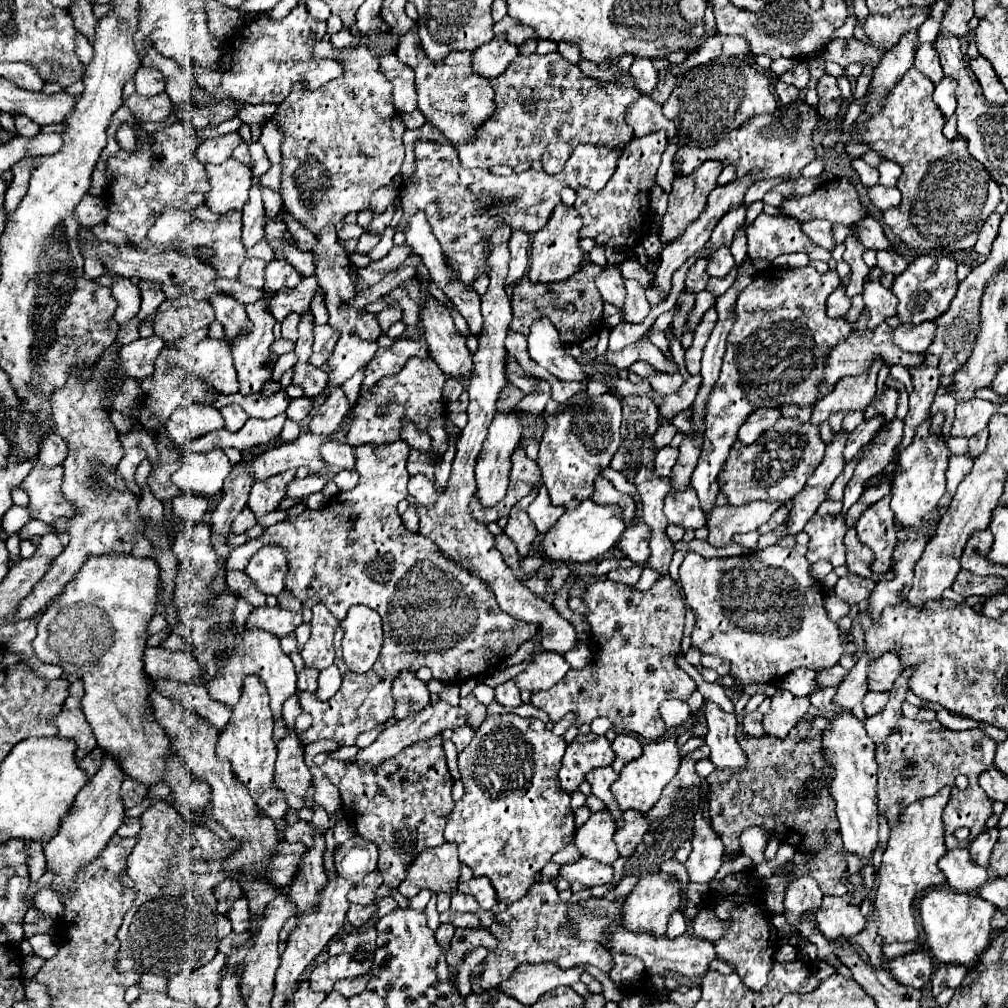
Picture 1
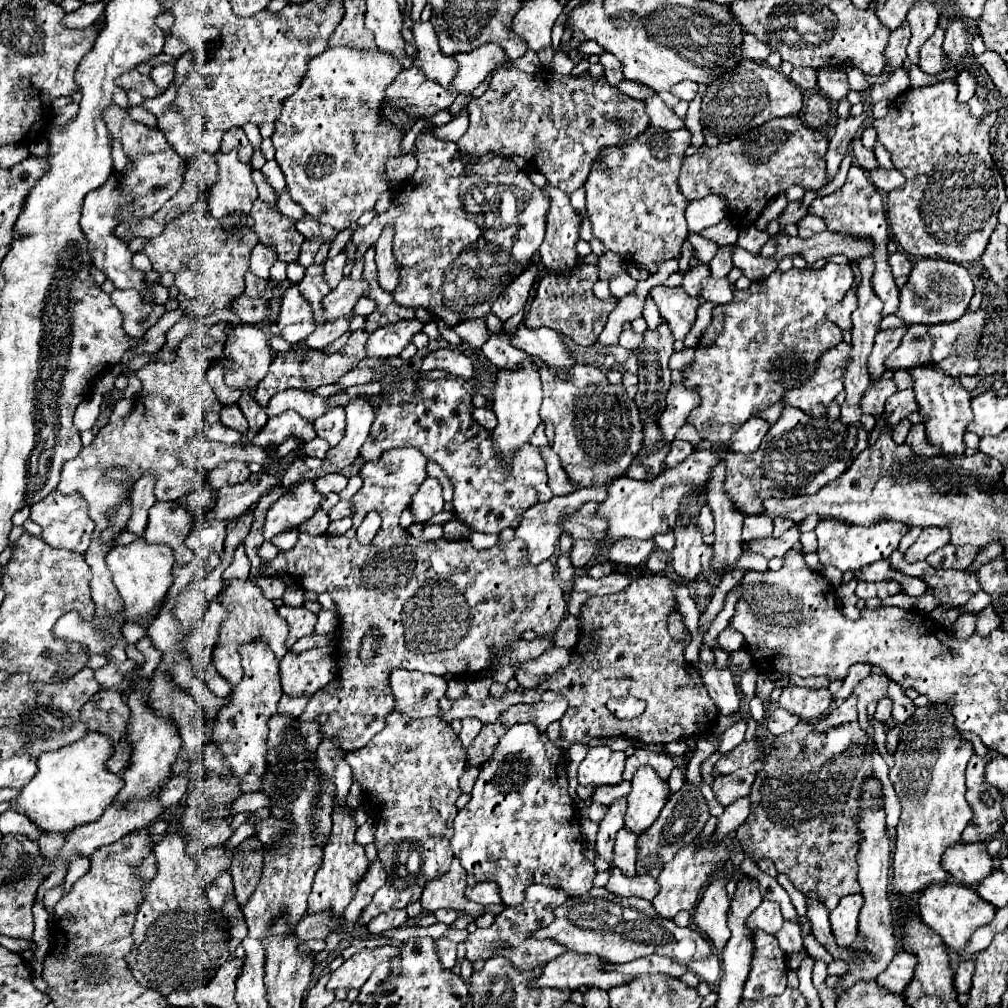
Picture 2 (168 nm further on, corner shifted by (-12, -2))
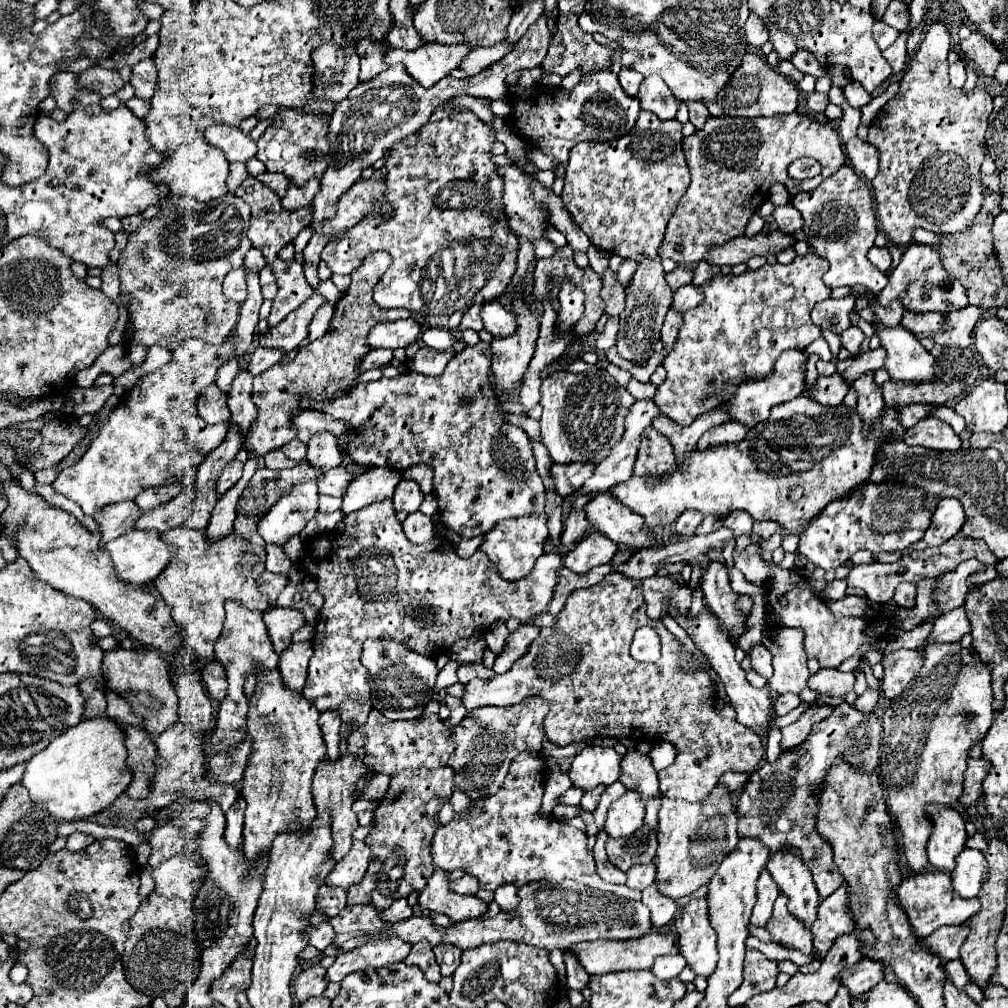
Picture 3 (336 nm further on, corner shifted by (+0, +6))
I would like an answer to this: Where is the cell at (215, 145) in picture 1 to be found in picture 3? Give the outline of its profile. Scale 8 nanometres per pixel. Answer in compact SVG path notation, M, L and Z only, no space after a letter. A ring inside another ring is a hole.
M216 124L206 128L204 138L222 148L226 152L228 162L246 162L248 158L252 158L256 154L256 144L250 140L250 136L242 134L238 128L234 126L226 126L226 124Z

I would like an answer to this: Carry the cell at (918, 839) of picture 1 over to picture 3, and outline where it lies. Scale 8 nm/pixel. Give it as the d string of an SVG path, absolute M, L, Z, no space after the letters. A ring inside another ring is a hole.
M940 644L926 648L926 662L918 676L910 682L910 688L898 698L892 698L888 710L882 716L882 744L880 744L880 764L878 778L888 790L888 810L896 820L896 830L900 838L900 850L906 858L906 866L912 872L922 872L930 866L926 856L926 844L932 832L932 820L926 812L930 804L936 806L956 806L962 796L962 776L966 770L968 750L986 734L994 718L992 710L992 688L990 688L990 668L984 662L970 656L970 648L958 644ZM964 714L976 714L972 722L964 722Z

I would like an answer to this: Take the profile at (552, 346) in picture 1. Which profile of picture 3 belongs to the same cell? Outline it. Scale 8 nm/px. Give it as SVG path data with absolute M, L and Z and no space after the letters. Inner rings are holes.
M488 302L482 308L482 322L484 322L484 330L490 332L492 336L512 336L518 330L518 322L516 316L508 310L502 308L500 302Z

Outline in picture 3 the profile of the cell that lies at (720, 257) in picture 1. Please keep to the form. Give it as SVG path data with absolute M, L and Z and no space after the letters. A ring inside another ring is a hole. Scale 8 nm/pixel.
M686 284L682 288L678 288L674 292L674 308L678 308L678 312L686 312L690 308L694 308L696 304L700 304L702 298L702 288L696 284Z

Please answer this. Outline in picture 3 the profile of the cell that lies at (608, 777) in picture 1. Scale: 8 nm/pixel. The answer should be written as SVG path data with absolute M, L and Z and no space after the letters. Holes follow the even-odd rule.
M598 786L598 788L594 788L594 790L584 792L580 806L582 806L586 812L594 812L594 808L598 806L598 800L600 800L600 794L604 792L604 788L606 788L606 786Z

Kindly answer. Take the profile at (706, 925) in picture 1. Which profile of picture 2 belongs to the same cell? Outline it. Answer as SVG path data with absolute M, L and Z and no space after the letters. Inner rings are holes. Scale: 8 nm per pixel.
M764 900L748 918L748 926L752 930L764 930L766 934L776 934L782 928L782 912L778 902Z

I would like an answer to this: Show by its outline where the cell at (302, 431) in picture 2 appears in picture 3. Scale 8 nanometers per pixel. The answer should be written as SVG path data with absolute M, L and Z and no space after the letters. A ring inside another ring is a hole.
M302 410L292 416L292 424L296 430L296 440L302 440L304 444L310 440L314 432L334 432L338 438L348 438L348 424L342 424L342 420L334 420L332 416L326 416L316 410Z

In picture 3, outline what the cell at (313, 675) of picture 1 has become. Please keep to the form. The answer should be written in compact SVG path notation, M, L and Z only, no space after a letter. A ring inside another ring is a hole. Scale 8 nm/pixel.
M298 642L290 644L280 654L280 666L278 670L282 672L284 686L292 692L302 692L306 676L308 676L308 662L312 656L312 644L310 642Z

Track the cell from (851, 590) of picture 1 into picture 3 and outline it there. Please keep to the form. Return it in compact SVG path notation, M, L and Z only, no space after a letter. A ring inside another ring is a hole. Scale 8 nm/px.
M956 534L954 538L950 538L948 542L944 542L942 546L934 546L934 548L924 548L918 552L906 552L898 562L892 564L868 564L868 566L854 566L846 578L848 586L856 586L862 588L866 592L866 596L872 602L888 602L894 596L894 590L900 582L918 582L920 578L926 576L942 576L944 572L954 570L960 562L968 560L968 558L978 558L984 564L996 564L998 560L994 558L994 554L990 552L990 548L982 542L982 540L974 540L974 538L966 538L962 534Z

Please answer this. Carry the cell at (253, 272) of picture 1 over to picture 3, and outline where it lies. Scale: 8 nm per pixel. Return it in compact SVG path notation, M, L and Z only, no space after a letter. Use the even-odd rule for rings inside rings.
M244 268L232 270L230 274L226 274L224 278L224 296L228 296L230 300L236 300L242 304L242 300L246 300L246 280L244 280Z

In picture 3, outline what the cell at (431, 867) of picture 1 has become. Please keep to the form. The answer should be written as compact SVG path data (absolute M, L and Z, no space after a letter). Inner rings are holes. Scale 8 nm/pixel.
M442 868L434 870L434 874L430 876L426 888L420 892L418 902L420 902L422 908L428 908L432 912L450 916L454 922L468 920L468 918L478 918L488 908L488 904L484 904L476 896L454 894L448 888L448 876Z

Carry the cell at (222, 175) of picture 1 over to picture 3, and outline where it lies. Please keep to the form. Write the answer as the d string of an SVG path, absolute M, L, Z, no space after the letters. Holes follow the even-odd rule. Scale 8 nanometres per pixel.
M204 138L192 140L182 144L166 162L166 166L150 172L152 180L162 180L164 184L168 184L170 192L176 196L184 196L190 194L194 196L198 202L208 202L214 198L222 198L228 194L228 186L226 180L230 176L228 170L228 160L224 156L224 152L220 148L214 148L212 144L206 144Z

